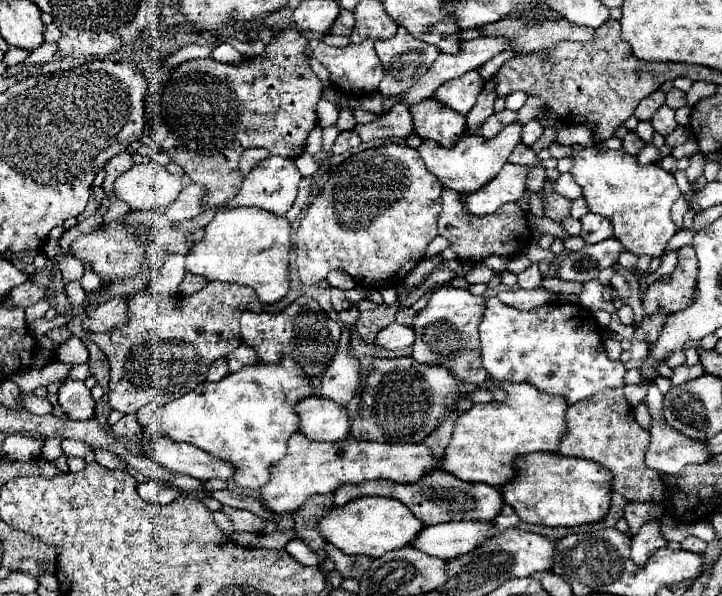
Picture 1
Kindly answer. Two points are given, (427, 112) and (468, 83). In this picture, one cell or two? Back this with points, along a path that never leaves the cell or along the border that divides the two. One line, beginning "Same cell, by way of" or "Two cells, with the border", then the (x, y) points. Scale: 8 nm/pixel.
Two cells, with the border (432, 98), (436, 100), (436, 103), (443, 104), (444, 107), (451, 108), (452, 111), (458, 112), (460, 115), (466, 116)

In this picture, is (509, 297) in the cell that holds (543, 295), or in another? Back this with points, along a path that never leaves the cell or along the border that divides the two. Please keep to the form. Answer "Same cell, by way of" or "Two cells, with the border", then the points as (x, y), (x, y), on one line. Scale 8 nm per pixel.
Same cell, by way of (526, 297)

